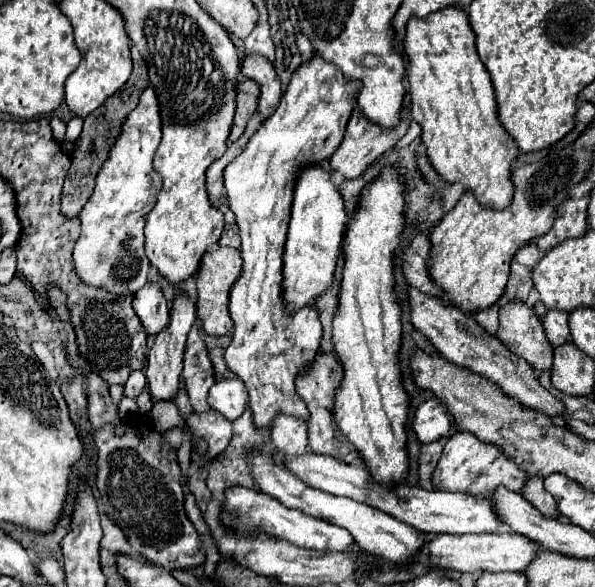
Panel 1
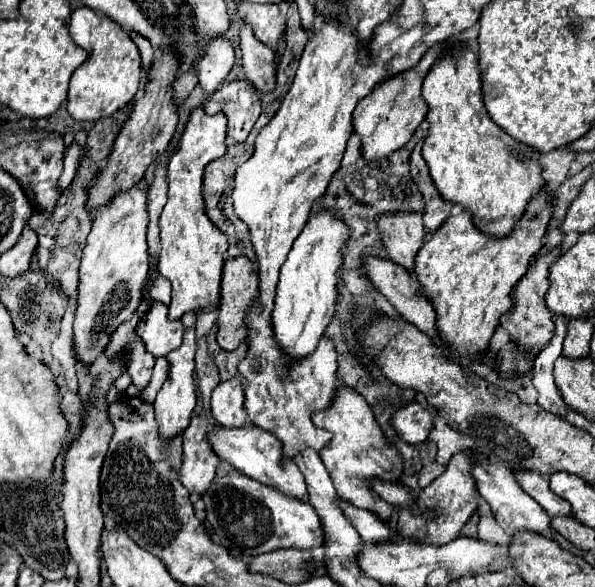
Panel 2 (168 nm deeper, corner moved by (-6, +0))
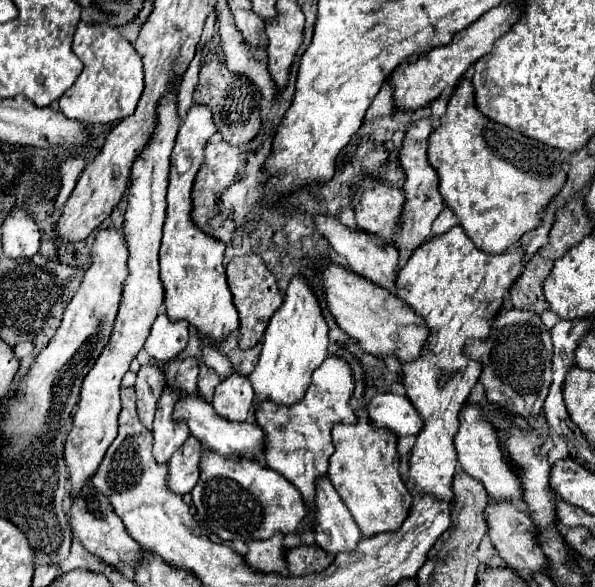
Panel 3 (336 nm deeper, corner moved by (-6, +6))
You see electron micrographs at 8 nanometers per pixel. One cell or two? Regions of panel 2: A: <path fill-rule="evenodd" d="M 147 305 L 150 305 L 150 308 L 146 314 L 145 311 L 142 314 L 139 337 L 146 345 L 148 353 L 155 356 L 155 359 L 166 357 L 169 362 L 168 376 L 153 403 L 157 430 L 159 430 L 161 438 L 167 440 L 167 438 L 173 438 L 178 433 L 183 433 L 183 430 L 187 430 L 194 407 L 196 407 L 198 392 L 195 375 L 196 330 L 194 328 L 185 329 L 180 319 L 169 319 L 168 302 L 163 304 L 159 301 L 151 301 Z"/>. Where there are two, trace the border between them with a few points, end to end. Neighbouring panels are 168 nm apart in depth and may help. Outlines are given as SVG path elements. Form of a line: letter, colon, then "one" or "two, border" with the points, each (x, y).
A: two, border (185, 329), (179, 346), (172, 349), (165, 356)

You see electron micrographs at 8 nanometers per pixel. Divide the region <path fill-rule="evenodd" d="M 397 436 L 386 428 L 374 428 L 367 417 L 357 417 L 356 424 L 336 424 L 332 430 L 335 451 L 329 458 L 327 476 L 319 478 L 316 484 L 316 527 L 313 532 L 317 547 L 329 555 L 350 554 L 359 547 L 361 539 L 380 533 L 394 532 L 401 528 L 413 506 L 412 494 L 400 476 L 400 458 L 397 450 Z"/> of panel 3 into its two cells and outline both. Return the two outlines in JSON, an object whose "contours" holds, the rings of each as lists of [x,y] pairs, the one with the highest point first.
{"contours":[[[[366,416],[357,417],[356,424],[333,427],[335,451],[329,458],[327,478],[354,517],[361,539],[400,529],[413,506],[412,494],[398,472],[397,438],[386,428],[374,428]]],[[[319,478],[315,491],[316,527],[313,532],[317,547],[329,555],[355,551],[361,540],[360,529],[330,479]]]]}

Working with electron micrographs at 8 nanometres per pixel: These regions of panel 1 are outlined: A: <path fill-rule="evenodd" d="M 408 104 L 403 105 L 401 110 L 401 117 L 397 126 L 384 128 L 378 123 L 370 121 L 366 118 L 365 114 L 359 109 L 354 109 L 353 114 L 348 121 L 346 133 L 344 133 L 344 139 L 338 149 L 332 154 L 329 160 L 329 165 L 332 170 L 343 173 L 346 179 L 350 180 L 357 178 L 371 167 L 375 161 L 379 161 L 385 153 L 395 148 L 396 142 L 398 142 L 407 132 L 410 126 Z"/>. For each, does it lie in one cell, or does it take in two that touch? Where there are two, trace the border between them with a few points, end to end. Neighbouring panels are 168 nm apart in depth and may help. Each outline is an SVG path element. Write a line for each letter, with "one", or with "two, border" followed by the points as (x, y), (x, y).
A: one

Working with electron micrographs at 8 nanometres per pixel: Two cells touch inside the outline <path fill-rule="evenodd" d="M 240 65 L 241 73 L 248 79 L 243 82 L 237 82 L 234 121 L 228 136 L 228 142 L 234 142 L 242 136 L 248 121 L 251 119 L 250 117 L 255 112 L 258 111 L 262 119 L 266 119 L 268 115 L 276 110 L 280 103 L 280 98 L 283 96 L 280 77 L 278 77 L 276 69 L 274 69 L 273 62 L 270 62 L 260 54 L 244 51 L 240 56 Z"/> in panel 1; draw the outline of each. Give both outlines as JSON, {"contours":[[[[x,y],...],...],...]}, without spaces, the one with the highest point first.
{"contours":[[[[242,52],[240,56],[241,73],[259,85],[257,111],[262,119],[276,110],[283,96],[280,77],[274,69],[273,62],[260,54]]],[[[254,80],[237,82],[235,95],[234,121],[228,136],[228,142],[234,142],[242,136],[250,117],[257,112],[259,85]]]]}

